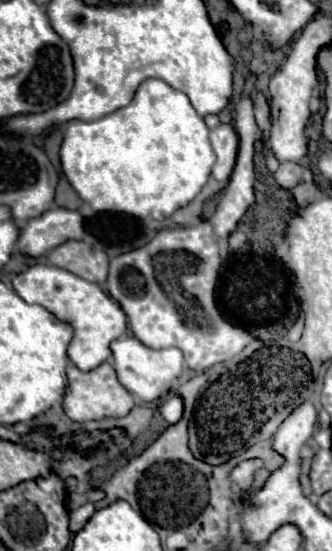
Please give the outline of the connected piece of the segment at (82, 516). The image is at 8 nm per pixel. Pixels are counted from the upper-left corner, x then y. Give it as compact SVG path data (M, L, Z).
M86 503L84 507L72 511L72 513L70 513L70 531L74 533L74 531L82 529L84 523L90 519L92 513L94 513L94 505L92 505L92 503Z

